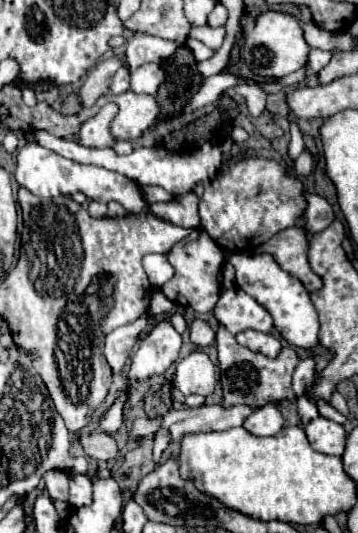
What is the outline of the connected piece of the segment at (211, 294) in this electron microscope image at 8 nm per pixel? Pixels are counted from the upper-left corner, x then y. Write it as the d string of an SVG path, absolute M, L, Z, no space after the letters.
M200 230L200 238L190 240L188 246L184 242L178 242L168 252L168 260L174 266L176 276L172 280L168 280L166 286L162 288L166 298L170 298L172 302L176 302L180 306L190 306L192 310L196 310L200 314L210 312L220 298L218 274L220 274L222 264L224 264L224 252L216 246L216 242L206 234L206 230Z

